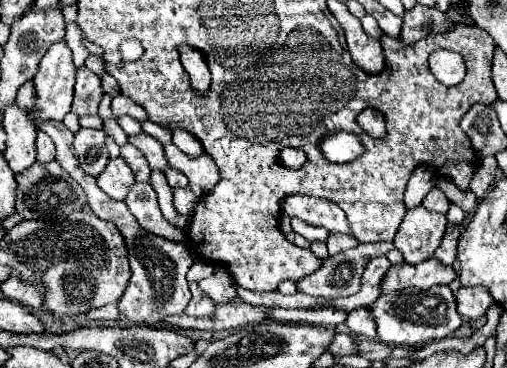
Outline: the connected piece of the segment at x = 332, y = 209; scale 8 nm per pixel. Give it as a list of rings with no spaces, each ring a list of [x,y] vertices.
[[[325,201],[325,207],[283,207],[289,217],[299,217],[315,227],[325,227],[331,233],[351,233],[349,221],[341,207],[333,201]]]

